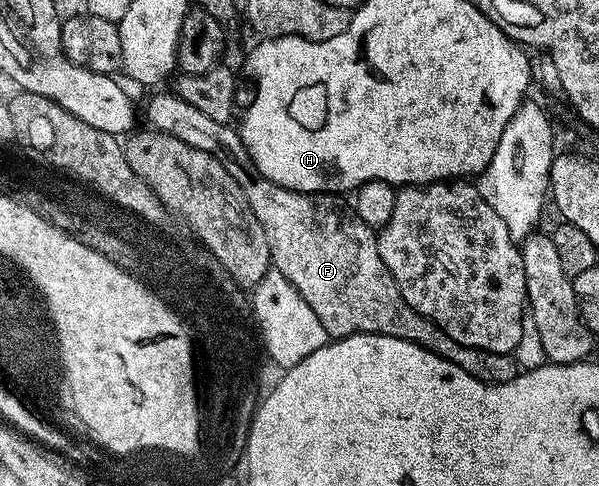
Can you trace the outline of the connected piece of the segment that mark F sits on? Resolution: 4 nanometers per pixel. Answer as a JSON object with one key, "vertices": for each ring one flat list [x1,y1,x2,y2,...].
{"vertices":[[156,91,152,98,148,101,148,121,153,130,158,133,171,133,172,136,182,139,182,143,190,143,190,147,198,147,198,151,206,151,214,159,218,159,218,163,222,163,222,167,226,167,230,179,234,179,234,183,238,183,238,187,242,187,242,191,246,195,246,203,248,209,254,211,254,219,258,219,258,223,262,223,262,231,266,231,266,243,270,247,270,255,272,256,272,264,282,275,286,275,286,279,290,279,292,286,298,291,298,295,302,295,302,299,306,299,306,303,310,307,310,311,314,311,314,315,318,315,318,323,322,323,322,327,326,327,329,338,339,339,349,337,355,333,377,333,378,335,390,335,394,339,406,339,410,343,414,343,423,349,429,349,431,353,436,353,444,361,454,363,458,367,462,367,462,371,466,371,466,375,474,375,474,379,485,381,491,385,501,385,502,383,510,383,510,379,514,379,518,372,517,362,514,356,506,353,495,353,494,351,482,351,478,347,466,347,462,343,458,343,454,339,450,339,450,335,446,335,446,331,442,331,430,319,426,319,418,311,414,311,414,307,410,307,410,303,406,303,406,299,402,299,402,291,398,291,398,287,394,283,394,275,390,275,390,271,386,267,386,263,382,263,380,252,376,246,378,240,377,234,366,223,362,223,362,219,358,219,355,208,351,204,344,202,345,198,340,195,330,193,299,193,298,191,290,191,281,185,275,185,270,179,266,179,258,171,258,167,254,167,252,162,252,154,246,151,246,147,242,143,239,132,231,124,223,125,222,123,214,123,214,119,210,119,210,115,206,115,206,111,198,111,198,107,194,107,190,103,186,103,186,99,177,97,175,92,160,93,164,91]]}

